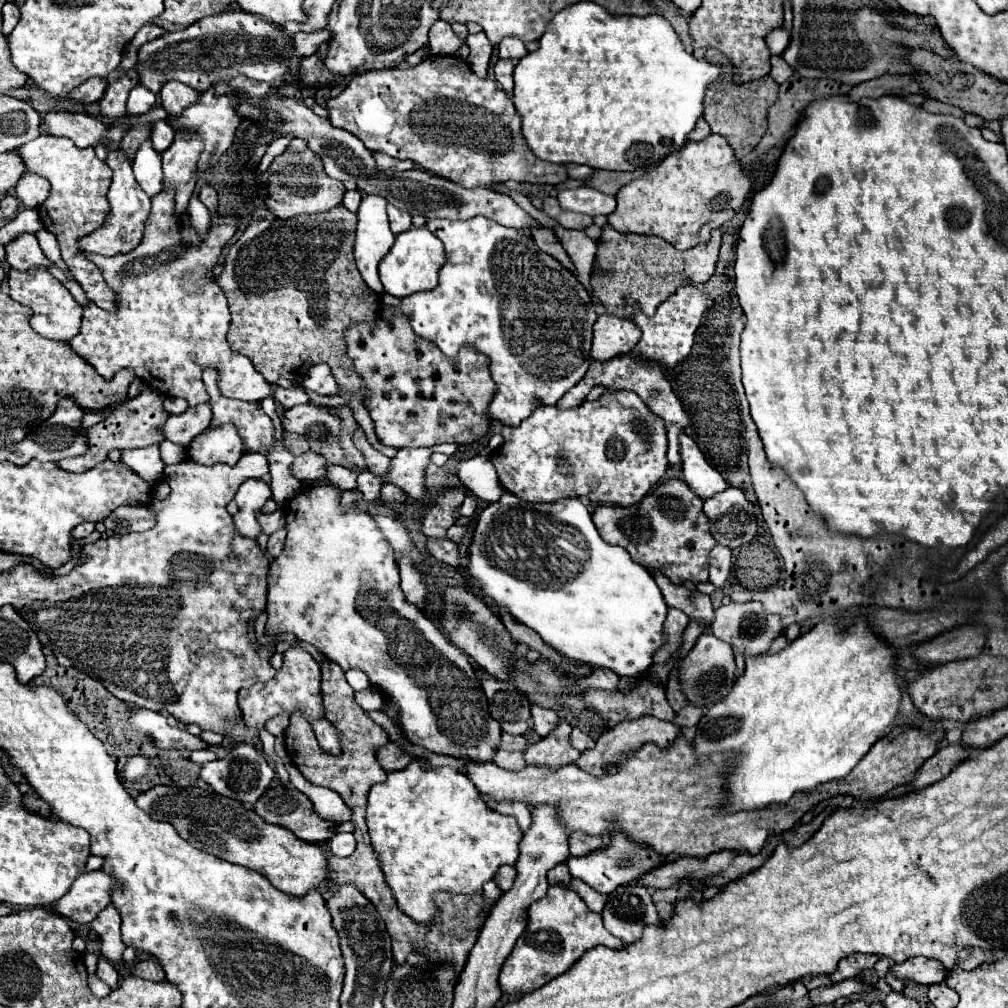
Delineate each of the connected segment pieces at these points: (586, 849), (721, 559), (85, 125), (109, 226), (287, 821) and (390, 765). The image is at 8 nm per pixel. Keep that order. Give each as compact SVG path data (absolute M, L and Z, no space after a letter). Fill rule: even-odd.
M573 833L573 835L569 835L571 855L589 855L593 851L607 849L607 845L609 845L609 841L601 839L601 837L589 837L585 833Z
M715 545L709 553L709 581L715 587L721 587L731 571L731 549Z
M63 109L51 111L43 119L43 127L49 135L71 139L79 149L95 147L99 143L109 145L109 127L91 115L69 113Z
M115 147L109 149L107 165L113 169L113 183L107 193L107 201L113 201L113 205L111 205L111 211L109 211L105 223L99 229L95 229L93 233L79 239L79 249L87 251L87 253L99 253L99 255L117 255L117 253L127 253L139 245L139 241L143 237L143 225L145 225L149 209L151 209L151 199L135 181L131 163L123 157L123 153L119 149L115 149Z
M273 785L271 789L267 789L267 793L263 793L263 797L259 797L259 801L255 803L255 813L259 813L259 817L263 817L263 821L285 827L293 835L297 835L299 839L309 841L309 843L327 841L333 835L333 827L335 827L335 823L329 823L329 821L323 821L321 817L317 817L311 801L303 793L299 793L293 785L289 785L289 787Z
M389 741L383 749L377 751L377 761L387 773L393 773L405 769L413 761L413 757L407 751L403 751L399 745Z

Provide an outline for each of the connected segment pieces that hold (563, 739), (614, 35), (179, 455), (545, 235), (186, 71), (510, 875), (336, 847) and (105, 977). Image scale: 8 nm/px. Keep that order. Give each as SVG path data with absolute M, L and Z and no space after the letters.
M559 717L555 729L547 737L527 747L525 751L527 766L545 767L551 772L556 772L569 763L575 763L581 753L569 745L567 741L569 733L571 733L571 725L567 725L563 717Z
M581 1L571 5L569 9L559 11L551 23L547 25L547 31L539 39L539 49L533 53L527 53L515 67L515 107L521 117L523 135L527 135L527 145L531 151L545 161L551 163L577 163L577 165L589 165L593 169L611 169L611 171L635 171L635 169L649 169L653 163L665 159L667 155L675 153L689 141L689 133L695 129L697 121L703 117L703 101L707 95L707 89L721 77L721 65L711 63L709 59L697 59L695 55L689 55L685 51L685 45L681 43L679 35L675 33L673 25L659 13L651 13L647 17L637 15L621 15L615 17L606 9L593 1Z
M159 445L159 449L161 449L161 457L165 465L181 463L187 457L187 449L181 445Z
M545 227L533 229L533 241L539 245L539 249L543 249L551 257L555 257L565 269L571 269L571 273L575 273L575 267L571 265L571 259L567 257L567 253L559 245L559 241L557 241L557 237L555 237L555 233L551 229L545 229Z
M223 11L195 21L187 29L163 33L161 37L145 43L137 53L135 71L139 85L159 93L165 81L181 81L195 91L207 91L213 81L223 77L245 75L255 81L275 83L291 71L293 39L283 27L267 23L257 15L245 11Z
M505 865L505 867L501 867L501 869L497 871L497 877L495 877L493 881L495 881L503 891L509 891L511 885L515 883L515 877L517 877L517 869L511 867L511 865Z
M335 833L329 839L329 847L337 857L349 857L355 851L355 837L353 833Z
M99 959L99 965L97 965L97 977L101 979L101 981L105 981L111 989L117 989L119 987L119 983L117 983L117 979L119 979L119 975L117 975L117 971L113 969L113 965L107 961L107 959Z

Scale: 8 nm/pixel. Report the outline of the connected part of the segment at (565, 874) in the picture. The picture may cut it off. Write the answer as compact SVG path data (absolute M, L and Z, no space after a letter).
M559 863L553 871L549 871L549 875L547 875L547 881L549 881L549 885L553 885L553 883L561 883L561 885L569 885L569 881L571 881L571 875L569 875L569 869L567 869L567 865L565 863Z

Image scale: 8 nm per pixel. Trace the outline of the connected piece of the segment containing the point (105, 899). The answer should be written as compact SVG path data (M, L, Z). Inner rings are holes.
M103 871L81 873L71 885L71 891L67 891L51 907L65 919L75 923L91 923L111 903L111 887L113 877Z

